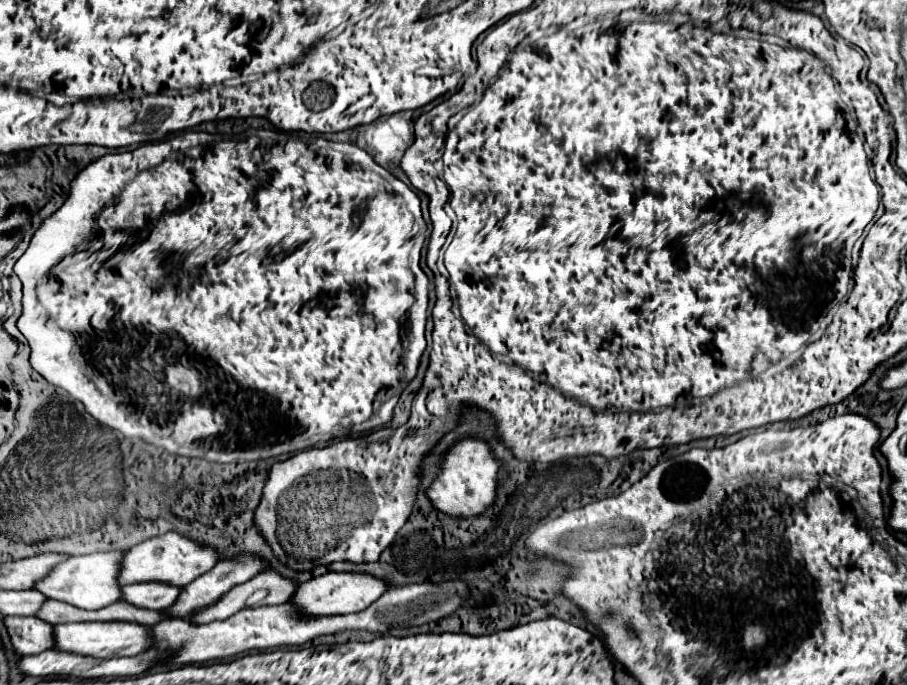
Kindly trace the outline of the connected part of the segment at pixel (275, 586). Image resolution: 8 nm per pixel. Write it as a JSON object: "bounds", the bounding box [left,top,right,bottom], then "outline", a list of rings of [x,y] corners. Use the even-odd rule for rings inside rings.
{"bounds":[190,571,298,625],"outline":[[[274,571],[258,573],[242,585],[232,587],[226,595],[222,595],[214,605],[200,609],[190,617],[192,623],[204,625],[212,621],[224,621],[234,613],[246,607],[264,607],[264,605],[280,605],[286,603],[288,597],[296,591],[298,583],[280,577]]]}

